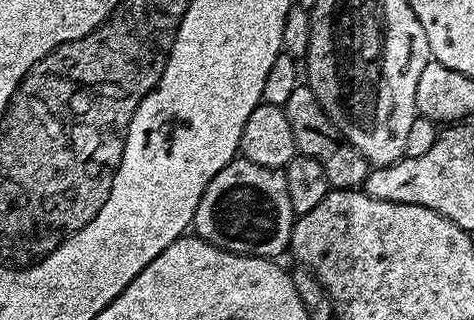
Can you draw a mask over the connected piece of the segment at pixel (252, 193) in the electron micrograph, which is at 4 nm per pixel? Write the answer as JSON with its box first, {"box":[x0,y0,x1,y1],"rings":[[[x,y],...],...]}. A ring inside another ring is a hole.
{"box":[191,158,296,258],"rings":[[[243,158],[231,160],[206,186],[191,227],[206,242],[243,256],[280,258],[289,251],[296,212],[290,206],[286,178],[278,168],[258,166]]]}

